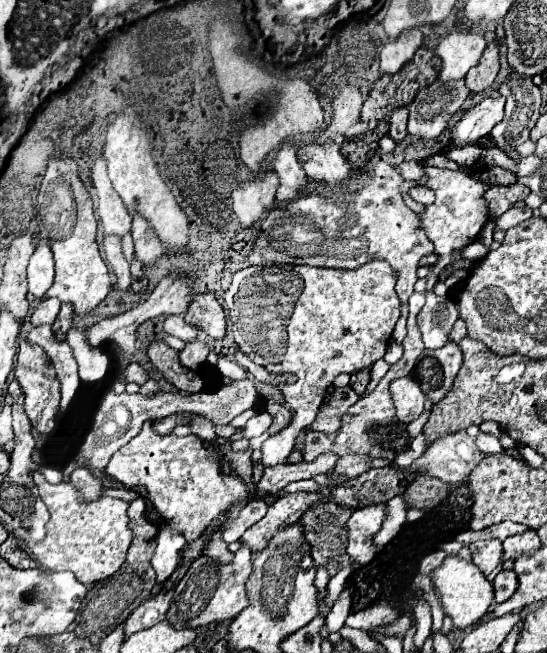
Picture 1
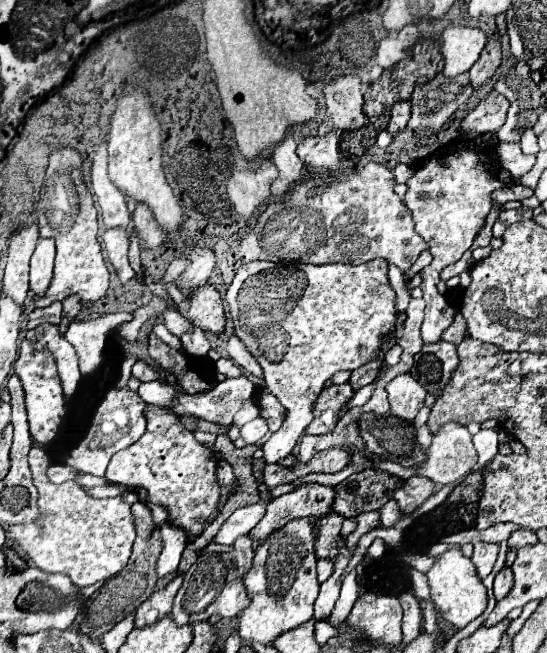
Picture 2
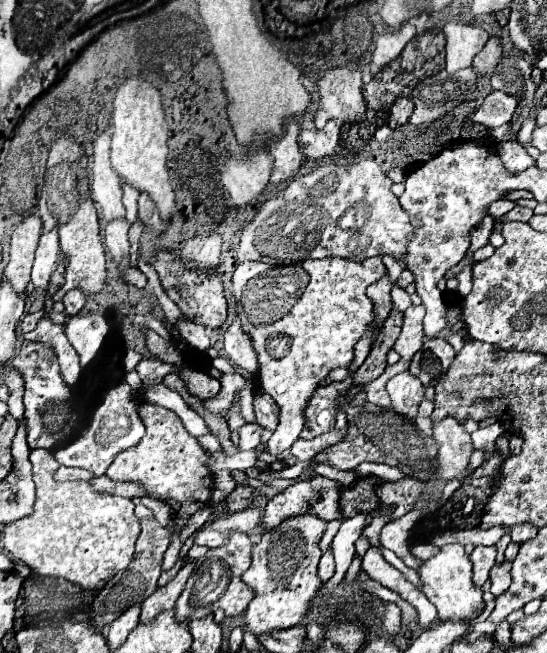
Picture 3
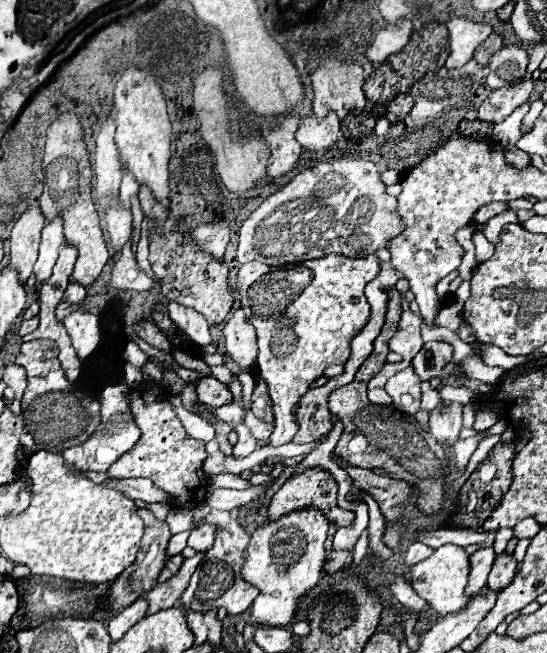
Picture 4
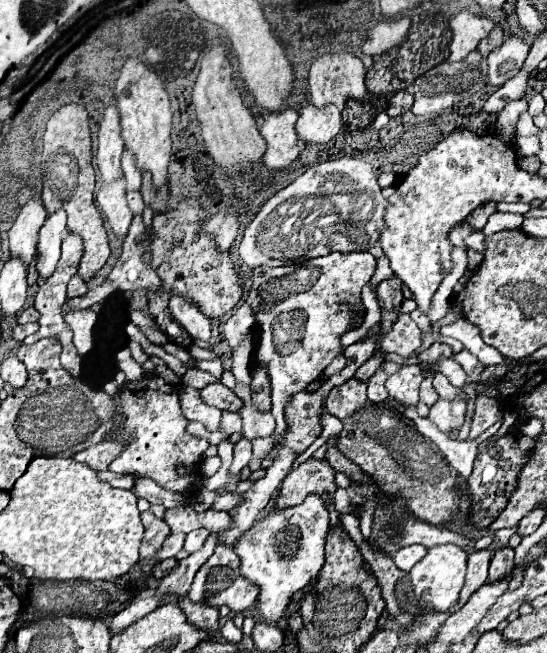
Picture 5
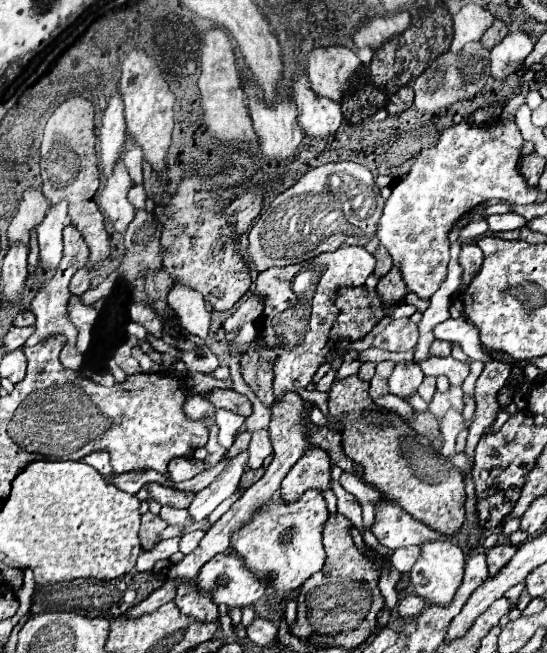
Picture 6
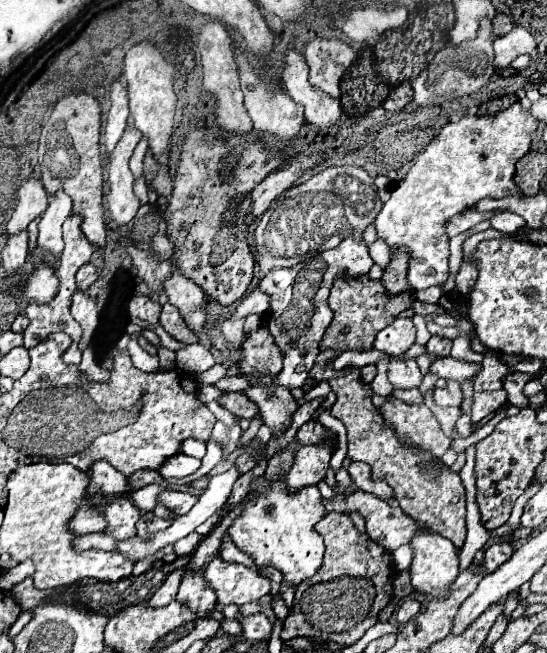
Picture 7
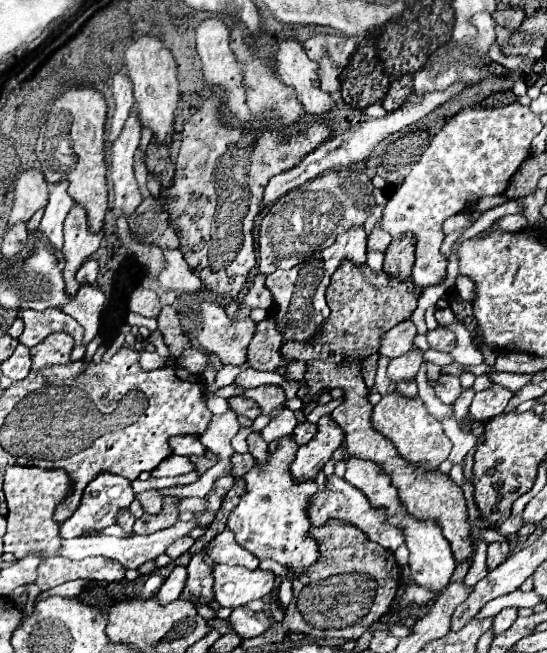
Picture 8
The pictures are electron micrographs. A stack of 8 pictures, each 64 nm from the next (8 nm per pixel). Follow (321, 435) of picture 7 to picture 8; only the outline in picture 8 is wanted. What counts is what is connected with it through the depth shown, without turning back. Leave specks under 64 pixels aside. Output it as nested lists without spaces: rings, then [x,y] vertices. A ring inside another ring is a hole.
[[[302,422],[294,428],[294,440],[298,444],[308,444],[308,440],[312,436],[316,436],[316,424],[312,424],[312,422]]]

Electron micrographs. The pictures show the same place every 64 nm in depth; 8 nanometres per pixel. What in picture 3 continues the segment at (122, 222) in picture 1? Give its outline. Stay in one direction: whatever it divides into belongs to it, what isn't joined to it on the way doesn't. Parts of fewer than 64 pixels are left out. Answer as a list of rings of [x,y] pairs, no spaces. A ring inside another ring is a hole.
[[[106,130],[94,142],[92,200],[100,204],[106,222],[126,216],[126,210],[122,204],[122,186],[110,166],[110,130]]]

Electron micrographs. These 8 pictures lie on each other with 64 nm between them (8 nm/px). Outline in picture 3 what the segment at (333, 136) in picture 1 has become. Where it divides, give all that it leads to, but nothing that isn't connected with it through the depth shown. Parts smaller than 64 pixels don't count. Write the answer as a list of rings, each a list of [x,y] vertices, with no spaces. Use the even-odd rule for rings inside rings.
[[[336,68],[326,72],[320,80],[320,112],[316,116],[316,126],[322,128],[328,120],[336,120],[338,124],[356,122],[360,116],[366,114],[366,102],[362,98],[362,74],[360,72],[346,72],[344,68]]]

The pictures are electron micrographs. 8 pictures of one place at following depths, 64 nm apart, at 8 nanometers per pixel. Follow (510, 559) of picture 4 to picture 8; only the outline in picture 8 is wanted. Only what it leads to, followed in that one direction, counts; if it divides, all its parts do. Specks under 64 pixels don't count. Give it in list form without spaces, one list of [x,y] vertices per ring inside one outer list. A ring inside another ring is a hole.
[[[494,542],[494,544],[488,544],[488,560],[486,560],[486,564],[488,564],[488,570],[494,570],[496,566],[500,566],[506,558],[508,558],[508,552],[510,552],[510,548],[508,548],[508,542]]]

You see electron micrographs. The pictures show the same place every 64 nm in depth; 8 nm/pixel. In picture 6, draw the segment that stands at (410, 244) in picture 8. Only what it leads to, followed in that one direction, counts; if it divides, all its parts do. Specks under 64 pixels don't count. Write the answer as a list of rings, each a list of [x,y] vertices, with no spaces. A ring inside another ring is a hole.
[[[396,266],[384,278],[380,278],[380,282],[376,286],[376,292],[378,292],[380,300],[384,302],[384,314],[390,316],[408,292],[408,288],[406,288],[404,280],[400,278],[400,272],[398,272]]]

